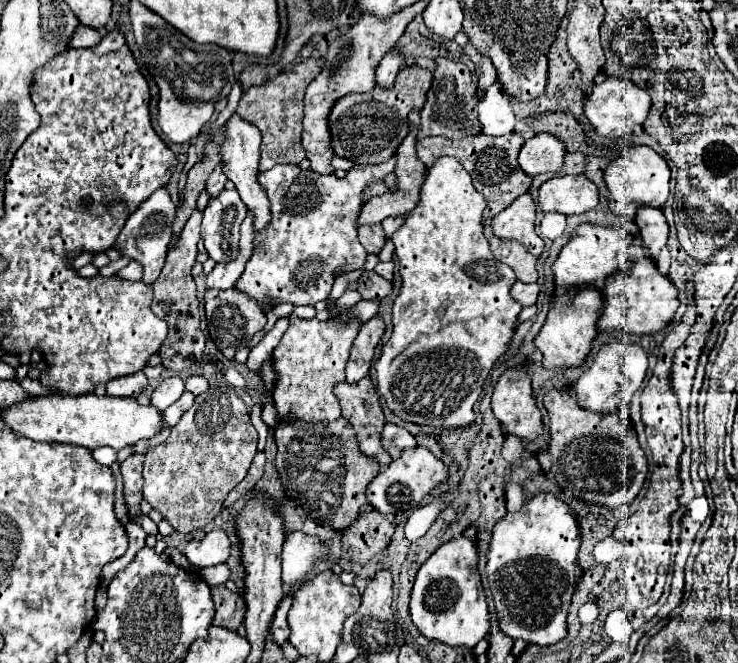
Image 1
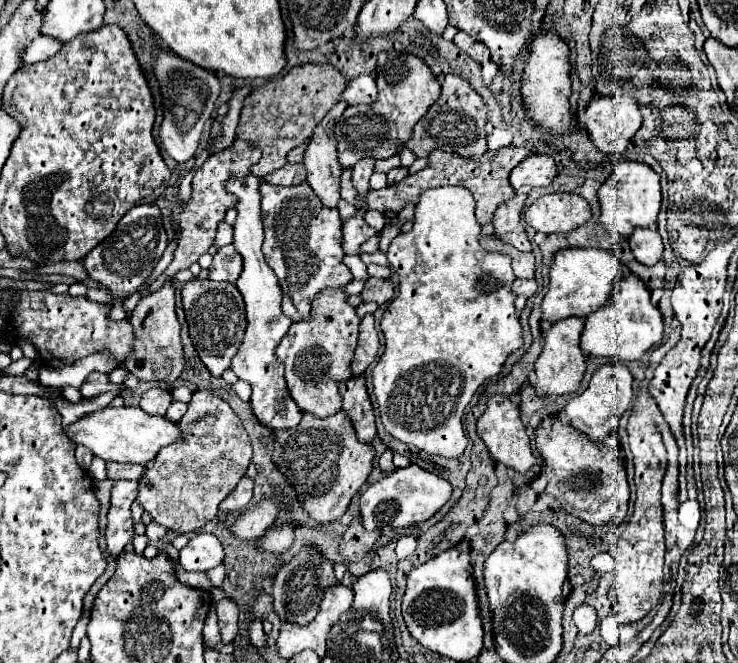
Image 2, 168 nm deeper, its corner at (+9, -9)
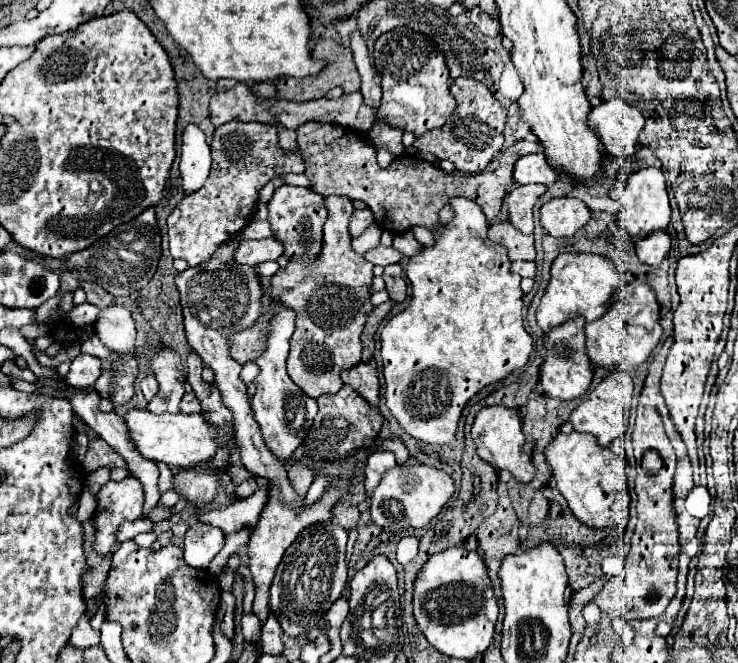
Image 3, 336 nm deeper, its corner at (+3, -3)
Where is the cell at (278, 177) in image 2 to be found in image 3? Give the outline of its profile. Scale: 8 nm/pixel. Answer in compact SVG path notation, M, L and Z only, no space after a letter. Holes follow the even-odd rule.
M308 121L296 129L296 141L306 159L306 177L312 181L312 189L324 197L346 195L350 199L360 199L374 213L374 221L382 229L412 229L416 225L430 231L440 229L438 211L450 197L468 197L478 203L484 211L488 223L500 213L502 199L506 195L506 185L512 181L514 163L528 153L538 153L540 145L536 141L516 141L512 147L502 151L494 165L486 171L474 173L446 173L440 167L420 161L418 157L400 155L388 167L380 167L376 161L374 145L356 129L346 129L334 123Z

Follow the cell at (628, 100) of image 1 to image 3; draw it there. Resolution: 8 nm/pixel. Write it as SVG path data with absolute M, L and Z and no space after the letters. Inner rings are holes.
M614 99L602 101L594 107L588 117L588 125L610 155L630 159L636 151L644 117L636 105L630 105L624 99Z

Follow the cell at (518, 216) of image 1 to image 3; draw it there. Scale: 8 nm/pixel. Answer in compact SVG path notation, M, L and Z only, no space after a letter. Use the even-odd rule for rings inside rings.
M522 185L506 197L508 211L510 211L510 223L522 233L534 231L532 207L546 193L546 189L548 189L546 185Z

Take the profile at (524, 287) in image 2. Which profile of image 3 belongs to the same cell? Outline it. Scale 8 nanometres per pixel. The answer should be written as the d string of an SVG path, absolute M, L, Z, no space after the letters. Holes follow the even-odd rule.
M512 261L512 271L520 277L536 277L536 263L534 261Z

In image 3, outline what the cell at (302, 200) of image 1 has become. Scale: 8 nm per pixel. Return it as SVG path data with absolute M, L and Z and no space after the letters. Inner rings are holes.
M282 185L280 189L276 189L274 197L268 203L268 221L272 225L274 237L282 241L284 255L296 261L306 261L306 257L308 259L316 257L322 245L322 227L326 223L326 217L328 217L328 211L324 205L324 197L304 187Z

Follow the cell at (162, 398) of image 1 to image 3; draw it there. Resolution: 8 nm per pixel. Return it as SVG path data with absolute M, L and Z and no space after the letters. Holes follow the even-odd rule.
M154 375L144 377L142 383L140 383L140 389L142 389L146 401L150 401L150 399L156 395L156 391L158 391L158 381L156 381L156 377L154 377Z

